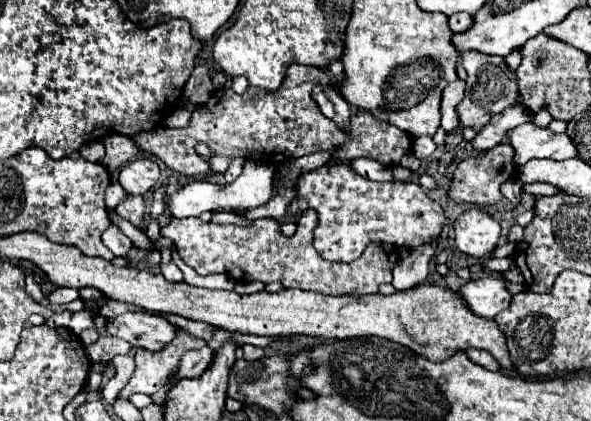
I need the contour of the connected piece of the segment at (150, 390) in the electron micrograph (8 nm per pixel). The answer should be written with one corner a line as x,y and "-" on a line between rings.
179,330
179,336
177,336
167,348
163,348
161,352
137,350
137,352
135,352
135,372
133,372
133,376
129,378
127,386
119,392
119,398
121,398
121,400
127,400
127,398
129,398
131,394
135,394
135,392
143,392
143,394
153,396
157,390
161,390
161,388
167,384
167,374
171,372
171,368
181,360
183,352
193,350
193,342
195,342
195,340
201,342
201,346
205,346
203,340
199,340
199,338
195,338
195,336
191,336
191,334
183,332
183,330

